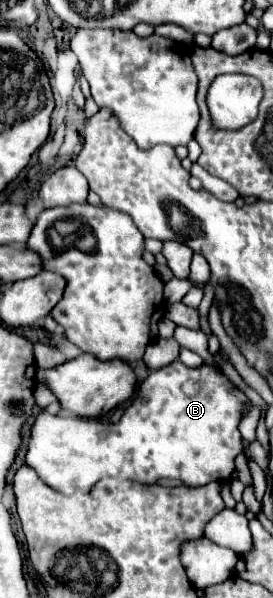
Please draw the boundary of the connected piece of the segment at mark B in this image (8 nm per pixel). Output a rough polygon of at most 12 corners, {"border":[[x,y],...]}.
{"border":[[150,370],[120,422],[40,412],[26,464],[64,496],[104,476],[230,480],[246,396]]}

